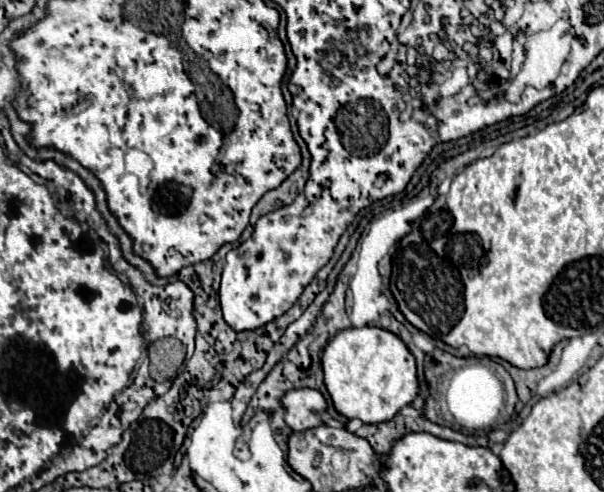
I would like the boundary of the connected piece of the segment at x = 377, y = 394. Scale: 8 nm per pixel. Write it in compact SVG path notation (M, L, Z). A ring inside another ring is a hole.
M379 327L339 331L323 349L321 365L333 407L347 419L361 419L363 423L389 421L419 393L415 357L395 333Z

